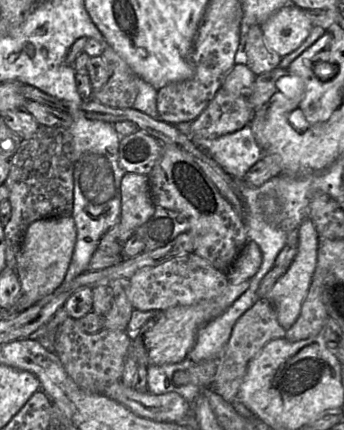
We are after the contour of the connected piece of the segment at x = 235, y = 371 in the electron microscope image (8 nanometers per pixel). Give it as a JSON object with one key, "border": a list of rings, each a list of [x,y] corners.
{"border":[[[268,297],[258,299],[236,321],[227,346],[220,356],[219,371],[214,380],[214,391],[228,403],[238,398],[240,385],[249,362],[262,347],[273,339],[284,338],[286,329],[280,325],[276,310]]]}

